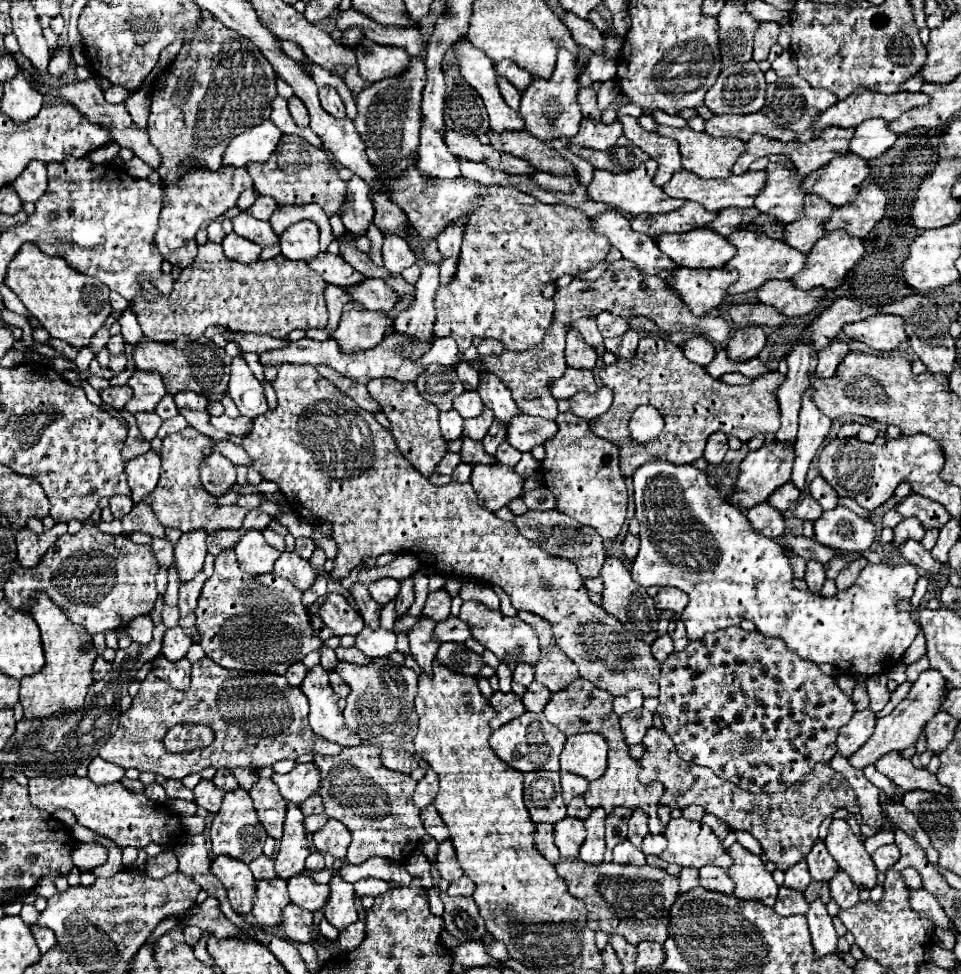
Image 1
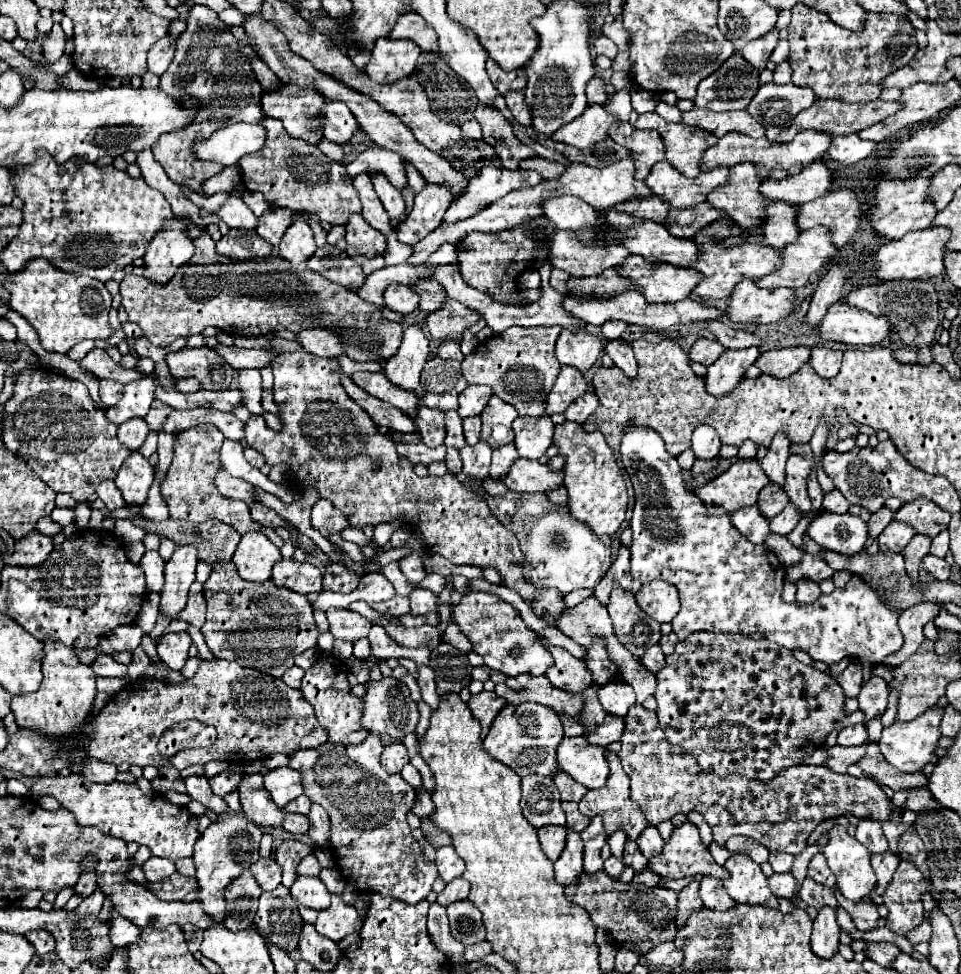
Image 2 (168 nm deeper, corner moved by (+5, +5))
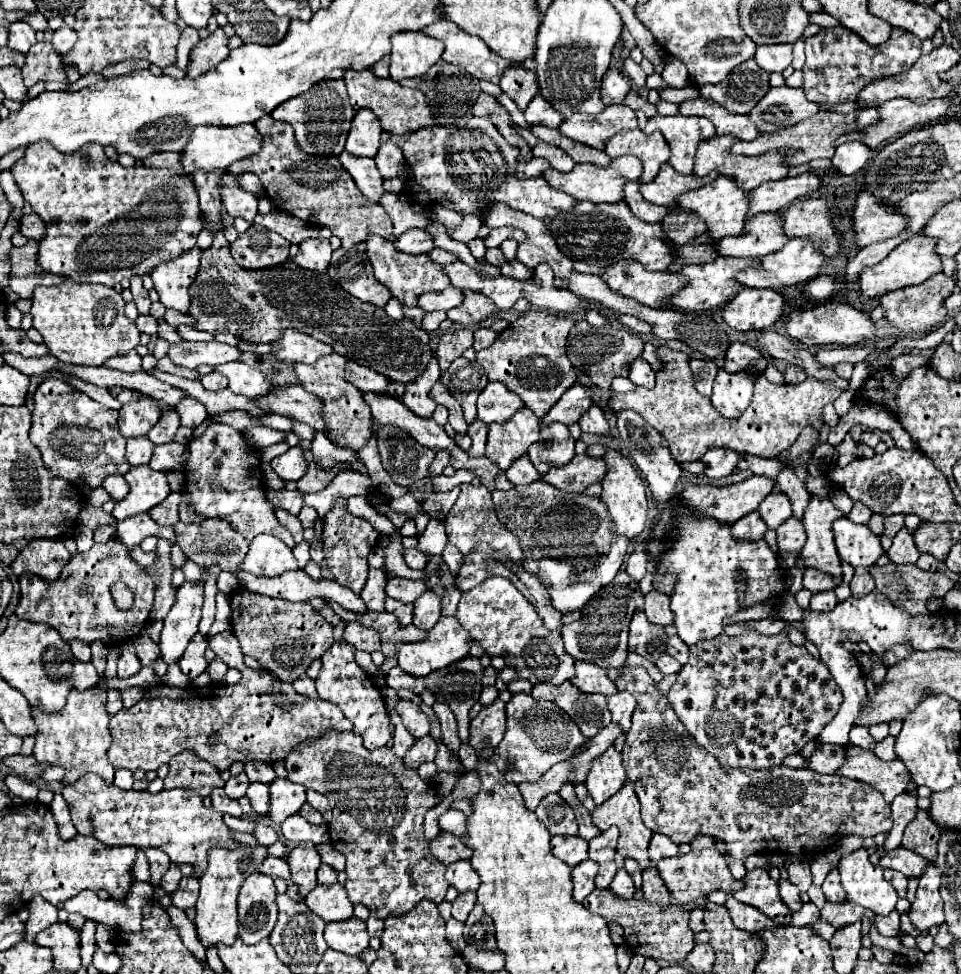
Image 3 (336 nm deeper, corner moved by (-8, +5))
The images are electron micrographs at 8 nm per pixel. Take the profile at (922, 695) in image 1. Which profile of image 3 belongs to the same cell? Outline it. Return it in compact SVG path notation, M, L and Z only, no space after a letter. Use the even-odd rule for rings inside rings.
M820 745L820 749L810 757L810 769L814 769L816 773L824 773L824 771L832 771L836 773L846 761L846 753L842 745Z

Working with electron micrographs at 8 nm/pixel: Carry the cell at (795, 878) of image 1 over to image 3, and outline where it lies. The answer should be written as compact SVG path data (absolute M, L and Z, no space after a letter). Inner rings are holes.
M780 879L780 897L782 901L792 909L792 911L798 911L802 907L802 899L800 899L800 891L794 883L790 883L788 879Z

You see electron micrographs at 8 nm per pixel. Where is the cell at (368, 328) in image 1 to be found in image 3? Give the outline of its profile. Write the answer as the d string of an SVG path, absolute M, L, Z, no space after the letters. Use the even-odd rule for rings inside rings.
M286 331L278 341L274 341L274 349L274 357L286 363L316 363L320 357L334 351L332 347L300 331Z

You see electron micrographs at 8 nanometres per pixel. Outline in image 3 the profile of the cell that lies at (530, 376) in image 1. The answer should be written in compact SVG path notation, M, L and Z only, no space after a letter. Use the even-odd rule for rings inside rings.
M526 311L518 321L504 329L490 347L476 353L476 363L480 363L490 381L504 383L536 413L536 417L542 419L562 393L578 381L576 369L566 357L566 337L572 325L574 321L566 315Z

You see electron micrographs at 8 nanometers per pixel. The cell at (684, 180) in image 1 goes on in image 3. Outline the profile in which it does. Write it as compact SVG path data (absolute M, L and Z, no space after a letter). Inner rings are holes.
M664 163L660 167L660 173L656 175L654 181L650 183L642 183L640 185L640 193L646 201L656 203L656 205L664 205L668 209L676 207L676 199L682 193L700 189L708 183L712 183L718 177L716 171L712 171L706 177L698 177L698 175L680 175L670 163Z

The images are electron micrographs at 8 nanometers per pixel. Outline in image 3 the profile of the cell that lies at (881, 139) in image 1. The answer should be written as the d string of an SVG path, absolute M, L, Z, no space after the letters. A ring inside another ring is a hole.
M850 141L836 147L832 165L844 175L852 175L860 171L868 163L870 157L872 157L872 149L868 145L864 145L862 141Z

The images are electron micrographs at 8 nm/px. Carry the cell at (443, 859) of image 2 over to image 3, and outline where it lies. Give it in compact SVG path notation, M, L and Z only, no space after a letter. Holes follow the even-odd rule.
M454 861L446 869L446 879L452 887L456 887L460 893L464 891L476 891L480 887L480 877L470 865L470 861Z

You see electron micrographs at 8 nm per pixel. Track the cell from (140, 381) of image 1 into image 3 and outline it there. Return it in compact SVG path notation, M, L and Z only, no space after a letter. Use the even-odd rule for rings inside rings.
M142 395L140 399L136 399L132 403L126 403L120 409L120 417L118 417L120 433L126 439L146 435L156 425L160 415L162 415L162 409L158 407L156 399L152 399L148 395Z

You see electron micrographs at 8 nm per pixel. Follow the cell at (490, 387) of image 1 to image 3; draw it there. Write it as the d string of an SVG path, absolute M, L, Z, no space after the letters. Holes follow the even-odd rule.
M520 409L504 423L490 423L488 429L486 457L498 463L500 469L508 469L516 457L524 455L536 443L540 421L532 411Z

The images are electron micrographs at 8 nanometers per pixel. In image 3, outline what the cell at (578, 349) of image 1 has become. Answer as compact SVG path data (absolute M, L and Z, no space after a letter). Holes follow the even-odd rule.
M584 319L578 321L568 335L568 359L570 359L570 363L574 365L574 369L588 375L592 379L592 383L602 387L602 389L610 389L610 383L614 377L628 375L628 363L632 363L632 359L642 355L642 347L644 347L644 341L622 327L608 325L604 329L596 329Z

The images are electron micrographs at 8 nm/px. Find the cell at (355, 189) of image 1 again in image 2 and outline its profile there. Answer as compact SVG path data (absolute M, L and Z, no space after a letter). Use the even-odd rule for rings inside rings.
M351 215L345 229L347 229L345 239L347 239L349 255L375 257L375 255L385 253L387 239L383 239L383 235L379 235L379 231L375 231L371 225L367 225L363 215Z

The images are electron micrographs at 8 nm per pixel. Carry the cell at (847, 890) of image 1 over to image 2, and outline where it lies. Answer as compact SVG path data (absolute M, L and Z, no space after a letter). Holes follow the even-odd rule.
M835 887L835 895L837 895L839 905L853 917L857 929L861 929L861 931L877 929L877 919L879 919L877 905L873 905L873 903L851 903L849 899L843 899L843 895L837 887Z

